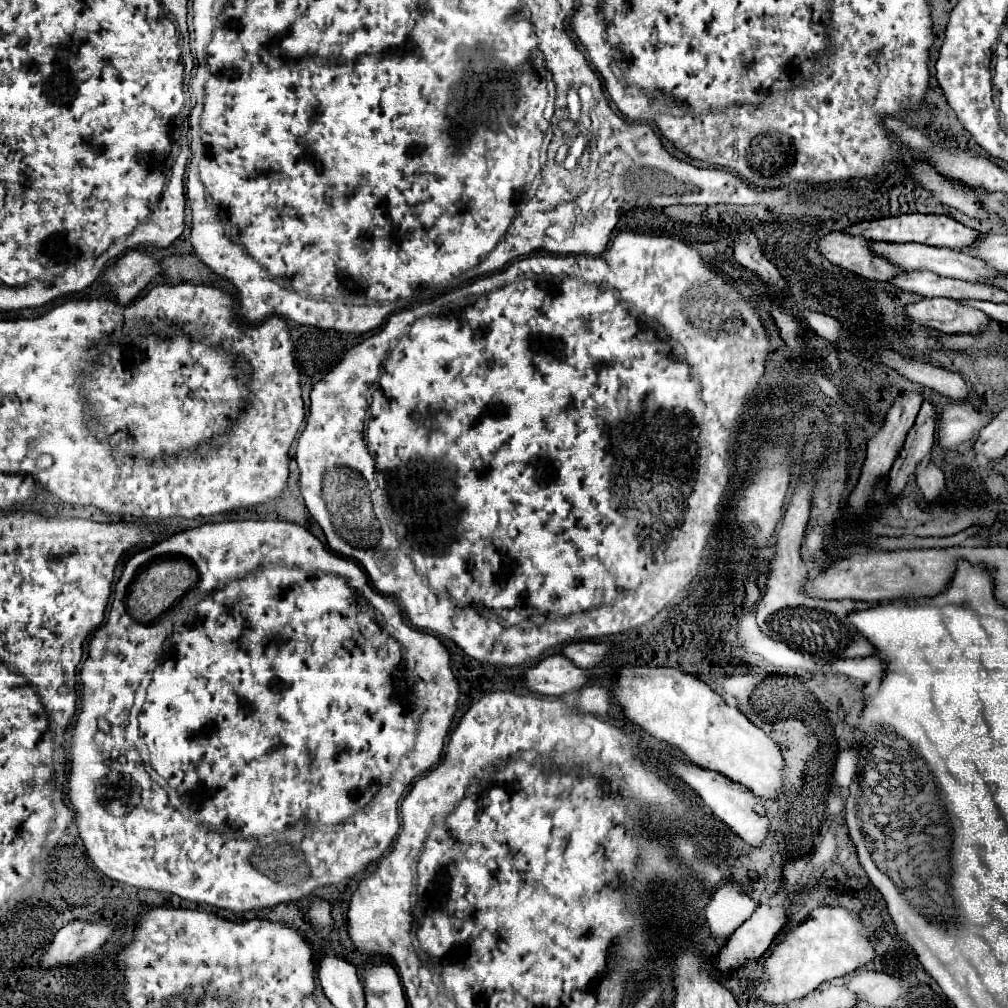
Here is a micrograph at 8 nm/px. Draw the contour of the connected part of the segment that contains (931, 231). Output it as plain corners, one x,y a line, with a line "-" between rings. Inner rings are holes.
901,214
901,216
871,220
871,222
857,222
853,226
847,226
843,232
845,234
881,234
881,236
865,236
865,238
897,243
915,242
929,246
957,248
957,250
969,246
971,242
979,238
979,232
959,224
957,220
949,216
935,216
935,214

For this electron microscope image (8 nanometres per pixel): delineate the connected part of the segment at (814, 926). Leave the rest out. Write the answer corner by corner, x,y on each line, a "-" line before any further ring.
841,906
813,910
801,926
787,932
787,936
771,948
765,974
757,980
757,986
751,986
751,992
767,1004
789,1004
791,1000
805,998
821,982
855,972
875,958
875,950
863,932
863,920

